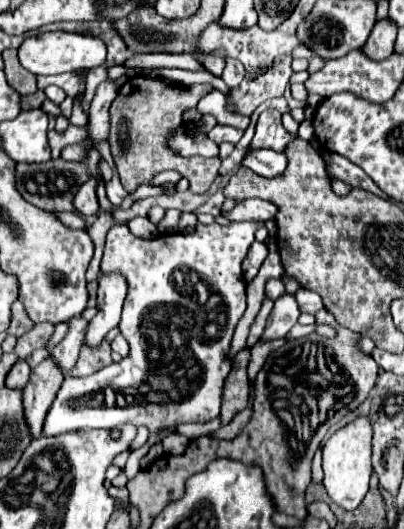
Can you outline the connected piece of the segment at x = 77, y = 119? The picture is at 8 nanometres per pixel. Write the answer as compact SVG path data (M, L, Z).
M79 94L74 98L72 116L70 117L69 122L76 126L85 127L88 117L81 107L82 97L83 96Z

